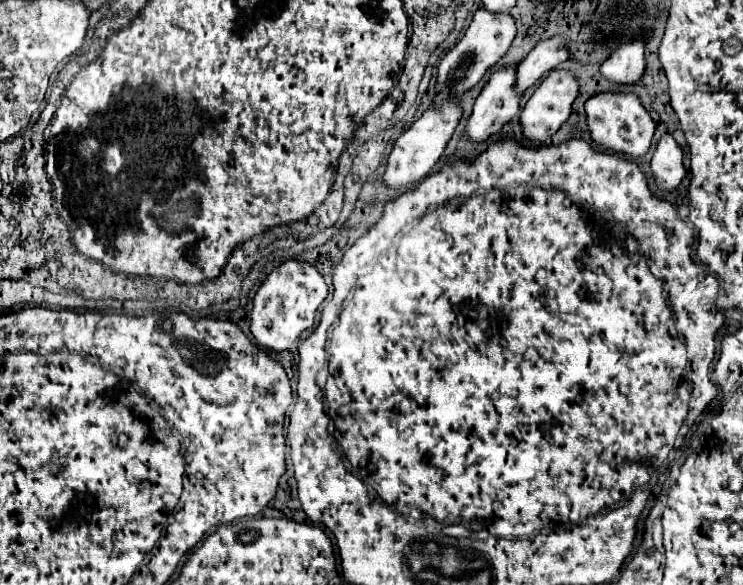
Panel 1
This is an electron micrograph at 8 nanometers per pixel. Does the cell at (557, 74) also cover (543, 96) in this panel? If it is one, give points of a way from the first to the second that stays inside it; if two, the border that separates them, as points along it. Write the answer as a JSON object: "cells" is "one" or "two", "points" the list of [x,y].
{"cells":"one","points":[[551,85]]}

